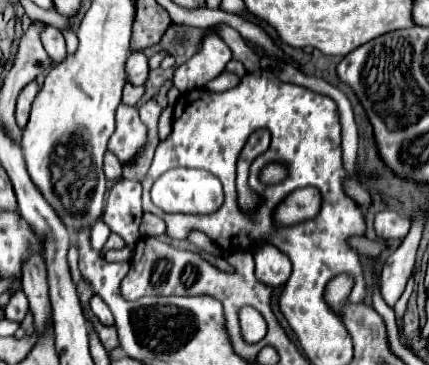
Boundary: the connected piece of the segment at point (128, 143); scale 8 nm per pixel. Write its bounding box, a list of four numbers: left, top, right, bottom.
[109,104,147,164]

